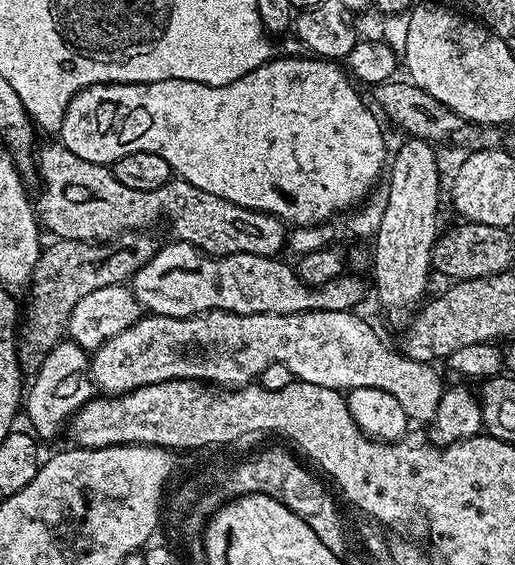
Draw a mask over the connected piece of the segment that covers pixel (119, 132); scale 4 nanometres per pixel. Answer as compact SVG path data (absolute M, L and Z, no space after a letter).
M308 54L303 55L267 60L250 74L238 78L238 82L230 82L226 86L206 86L202 82L189 80L163 80L149 84L92 84L83 88L72 99L70 106L66 106L58 133L59 143L78 154L78 158L86 158L86 162L105 166L111 166L118 158L126 158L126 154L158 154L158 158L166 158L166 162L170 162L173 173L179 179L190 182L190 186L198 186L198 190L206 190L206 194L218 194L218 198L226 198L226 202L234 202L238 206L246 206L259 212L269 212L272 216L279 216L288 226L319 226L331 221L335 212L347 213L353 206L367 200L369 193L377 187L376 175L385 171L390 152L384 149L384 132L376 121L377 113L364 105L363 98L356 93L355 86L340 69L341 65L323 58L313 58Z

